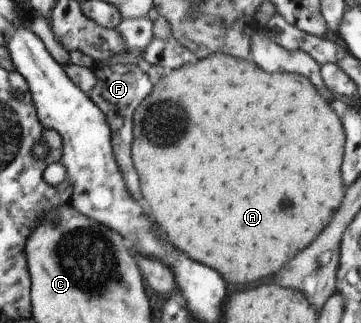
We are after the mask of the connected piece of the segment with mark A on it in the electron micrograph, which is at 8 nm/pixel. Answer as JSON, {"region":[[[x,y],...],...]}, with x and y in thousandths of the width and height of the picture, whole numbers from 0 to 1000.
{"region":[[[596,164],[582,167],[576,176],[560,180],[548,186],[546,195],[515,198],[504,207],[488,211],[479,220],[460,223],[438,251],[432,263],[421,269],[421,282],[399,303],[399,313],[385,319],[385,328],[371,341],[368,365],[366,365],[366,443],[360,458],[360,486],[366,495],[368,520],[382,545],[385,582],[393,616],[402,622],[402,635],[407,635],[410,650],[416,650],[413,672],[418,684],[424,684],[440,715],[449,721],[452,734],[463,743],[485,774],[499,783],[512,783],[524,802],[535,796],[546,814],[562,814],[562,820],[573,820],[573,827],[584,827],[584,833],[596,833],[596,839],[607,839],[607,851],[618,851],[618,864],[629,864],[629,876],[668,876],[668,882],[679,882],[679,876],[701,876],[701,870],[717,870],[717,864],[729,864],[734,851],[751,851],[751,845],[762,845],[784,814],[803,811],[809,799],[828,777],[859,762],[864,749],[878,737],[878,728],[895,715],[895,709],[911,693],[917,672],[928,663],[928,653],[942,641],[942,632],[950,619],[950,573],[953,560],[947,554],[945,536],[945,474],[950,471],[950,406],[945,399],[945,381],[939,381],[939,368],[934,368],[934,356],[917,344],[917,331],[911,331],[911,319],[900,313],[884,282],[873,282],[873,269],[859,257],[856,248],[848,245],[845,235],[834,235],[825,229],[806,229],[784,223],[784,232],[767,232],[767,226],[734,226],[734,220],[723,220],[717,207],[701,207],[706,201],[695,186],[668,186],[648,183],[645,176],[629,173],[626,167]]]}

